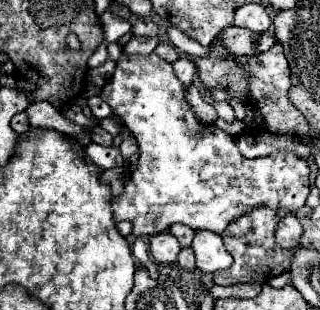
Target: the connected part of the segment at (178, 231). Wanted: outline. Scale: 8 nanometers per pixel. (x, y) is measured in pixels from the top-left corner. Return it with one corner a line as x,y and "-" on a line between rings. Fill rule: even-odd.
172,224
170,226
170,232
178,238
180,246
188,248
192,244
192,238
194,238
194,230
190,226
184,226
184,224

